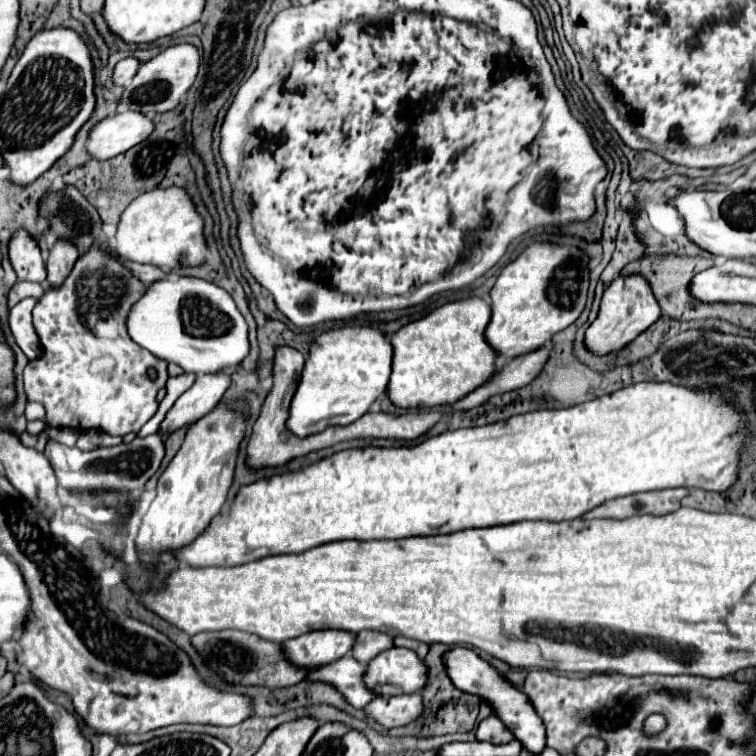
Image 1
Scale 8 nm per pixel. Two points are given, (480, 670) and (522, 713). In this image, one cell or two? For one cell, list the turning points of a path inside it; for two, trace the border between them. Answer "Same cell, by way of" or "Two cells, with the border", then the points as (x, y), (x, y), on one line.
Same cell, by way of (526, 713)

